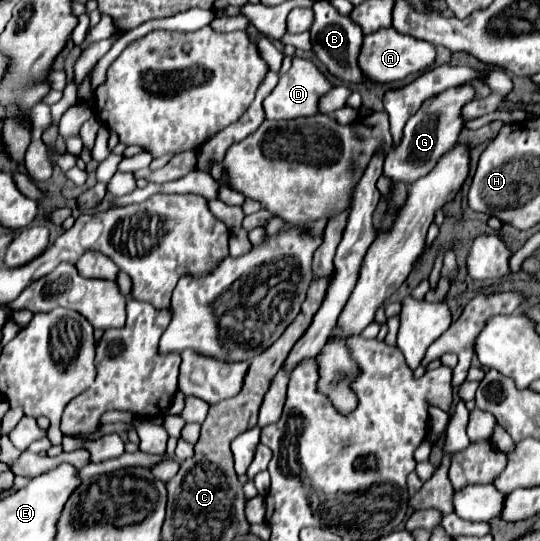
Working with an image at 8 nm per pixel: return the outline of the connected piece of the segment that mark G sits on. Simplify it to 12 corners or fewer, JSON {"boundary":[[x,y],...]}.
{"boundary":[[467,84],[431,96],[409,118],[383,174],[413,184],[455,144]]}

